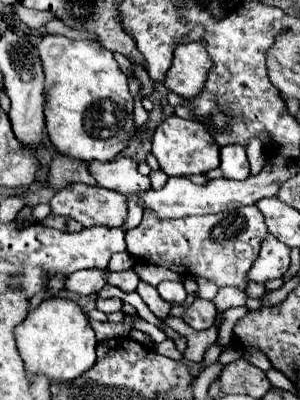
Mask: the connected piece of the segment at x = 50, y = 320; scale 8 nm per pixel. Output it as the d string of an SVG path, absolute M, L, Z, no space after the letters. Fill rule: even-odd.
M64 298L44 300L32 310L22 324L16 326L16 342L20 356L26 364L26 372L32 376L46 376L52 382L72 382L96 364L96 338L76 302ZM94 342L94 348L90 348Z

